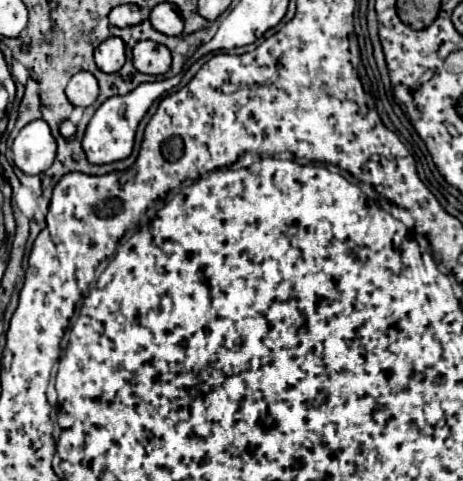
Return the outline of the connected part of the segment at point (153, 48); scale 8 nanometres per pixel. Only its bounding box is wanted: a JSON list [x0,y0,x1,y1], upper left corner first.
[134,41,172,75]

